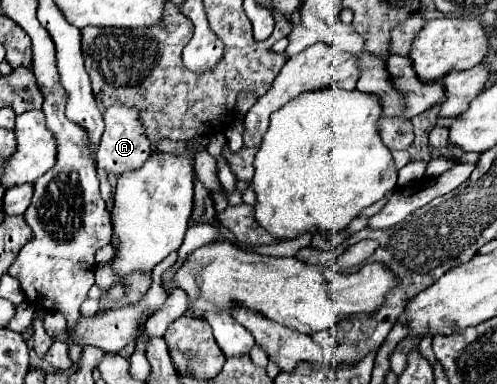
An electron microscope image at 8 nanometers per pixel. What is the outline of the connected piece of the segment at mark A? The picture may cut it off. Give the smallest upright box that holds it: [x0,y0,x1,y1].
[97,106,151,176]

